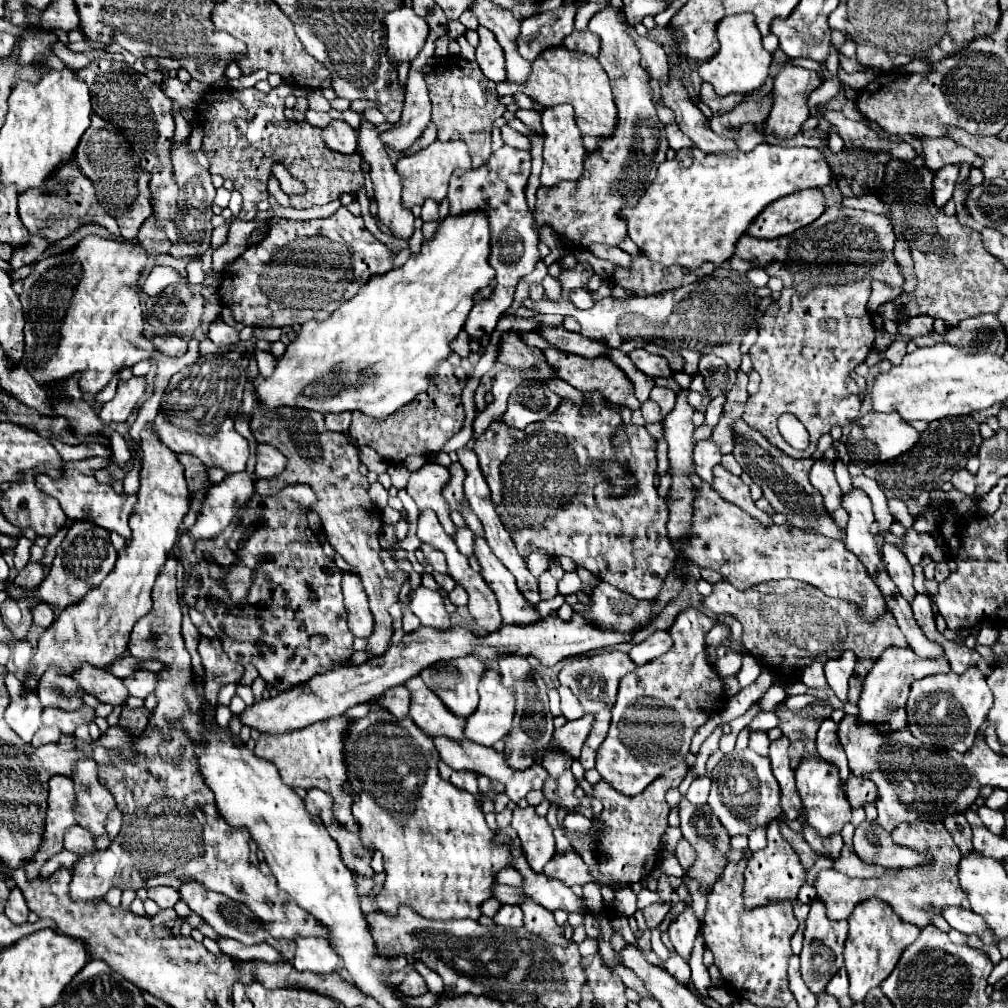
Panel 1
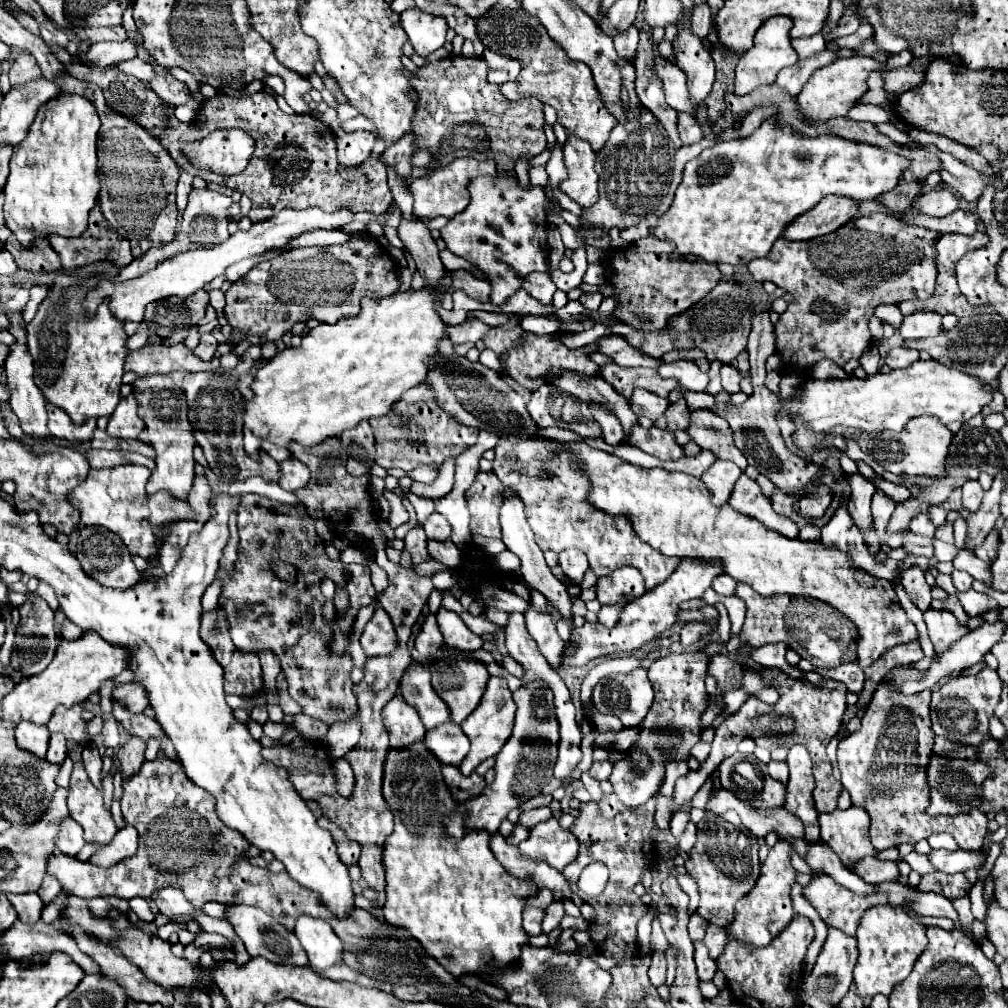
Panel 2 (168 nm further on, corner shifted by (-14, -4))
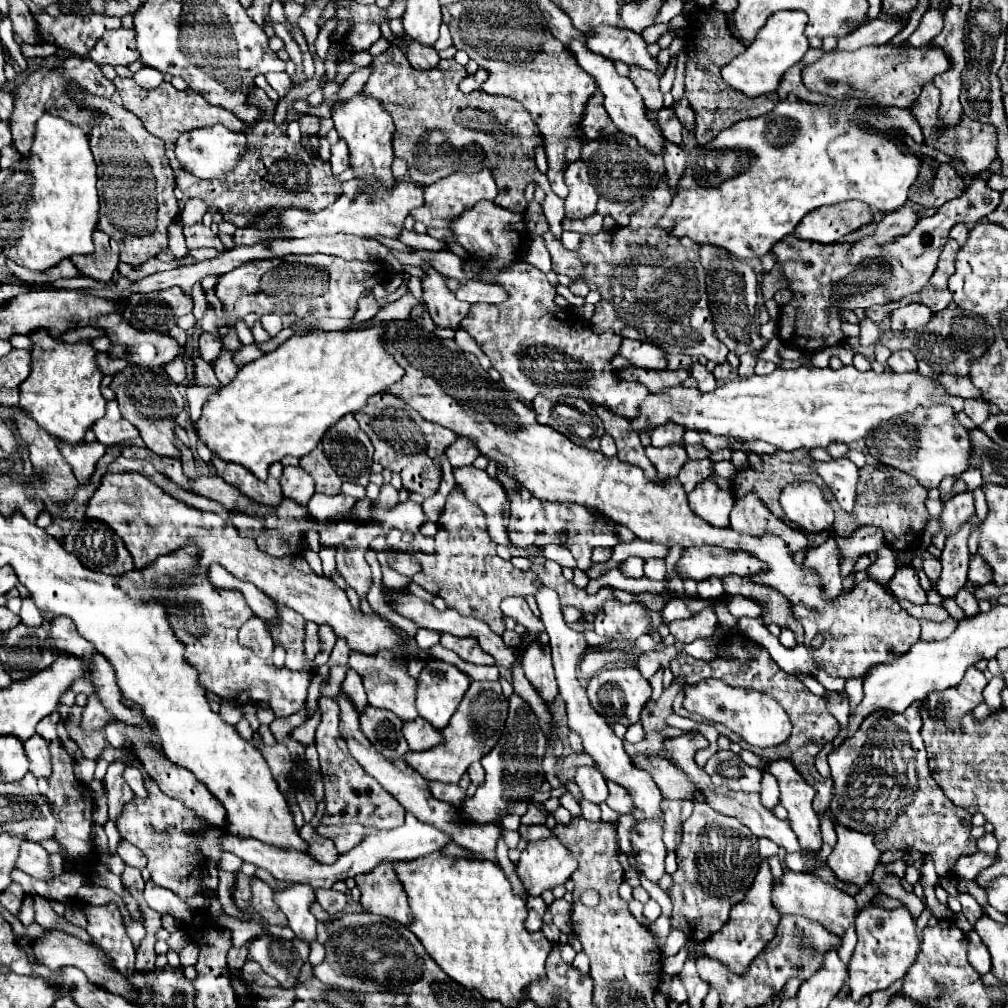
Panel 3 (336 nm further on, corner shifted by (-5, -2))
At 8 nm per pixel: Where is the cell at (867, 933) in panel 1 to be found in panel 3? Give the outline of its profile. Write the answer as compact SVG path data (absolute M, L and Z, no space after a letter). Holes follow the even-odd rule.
M864 907L856 917L856 933L858 943L848 963L848 987L850 997L860 1001L864 995L888 989L894 981L902 979L918 955L920 941L916 937L916 921L906 907Z

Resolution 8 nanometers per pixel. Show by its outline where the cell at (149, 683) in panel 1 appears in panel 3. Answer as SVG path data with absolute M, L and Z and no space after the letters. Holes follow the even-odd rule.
M98 695L88 697L88 705L82 713L82 727L88 731L104 729L104 725L110 723L110 715L106 713L106 707L102 705L102 699Z

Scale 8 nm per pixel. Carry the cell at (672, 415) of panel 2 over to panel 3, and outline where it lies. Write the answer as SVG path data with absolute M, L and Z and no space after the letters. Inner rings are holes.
M658 425L658 429L654 429L654 433L650 433L652 437L652 445L654 447L664 447L670 443L682 443L682 425Z

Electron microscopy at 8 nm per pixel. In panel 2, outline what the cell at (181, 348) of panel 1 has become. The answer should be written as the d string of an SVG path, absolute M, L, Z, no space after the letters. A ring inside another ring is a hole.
M205 333L205 335L201 335L201 343L197 345L195 353L197 353L201 359L211 361L213 355L215 355L215 351L217 351L217 345L219 345L217 339L215 339L211 333Z

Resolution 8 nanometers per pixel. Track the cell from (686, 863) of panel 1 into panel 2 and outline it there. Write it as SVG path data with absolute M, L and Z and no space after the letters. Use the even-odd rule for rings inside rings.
M689 821L687 827L685 827L685 831L683 831L683 837L679 839L679 845L681 845L683 851L689 851L689 849L695 845L695 833L697 833L697 829L695 829L695 825Z

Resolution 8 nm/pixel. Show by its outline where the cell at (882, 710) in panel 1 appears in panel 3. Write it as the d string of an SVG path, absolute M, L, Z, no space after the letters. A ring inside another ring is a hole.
M918 701L910 705L904 713L884 713L866 717L854 737L846 739L842 745L834 747L828 753L828 765L834 779L834 803L830 807L834 811L834 821L862 833L872 833L880 851L916 847L922 853L930 853L936 863L936 873L942 877L952 873L950 865L960 855L976 853L976 839L970 835L972 815L956 807L930 777L920 729L922 717Z

